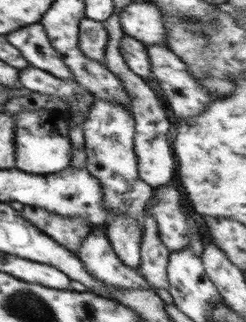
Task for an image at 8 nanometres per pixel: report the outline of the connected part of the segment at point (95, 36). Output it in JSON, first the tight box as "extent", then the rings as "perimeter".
{"extent":[79,17,108,61],"perimeter":[[[83,17],[79,25],[81,52],[96,61],[103,61],[108,45],[108,32],[102,22]]]}

